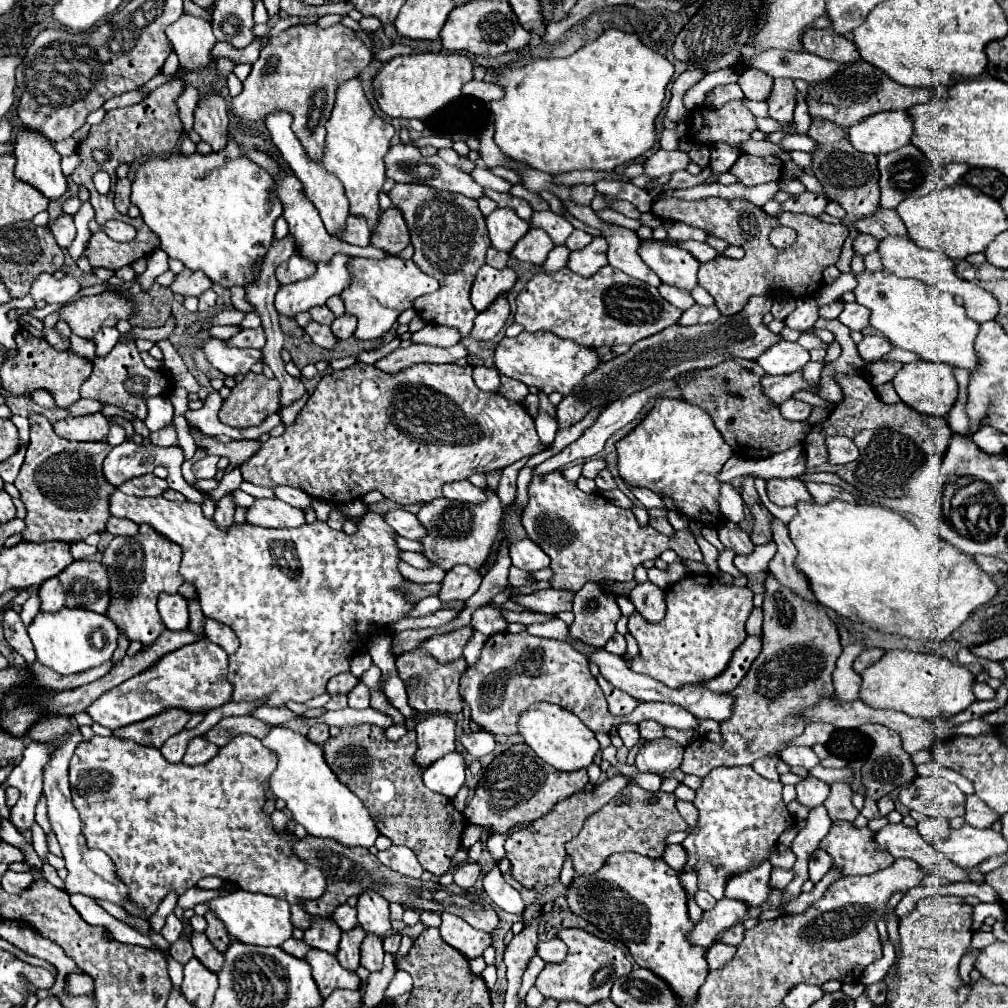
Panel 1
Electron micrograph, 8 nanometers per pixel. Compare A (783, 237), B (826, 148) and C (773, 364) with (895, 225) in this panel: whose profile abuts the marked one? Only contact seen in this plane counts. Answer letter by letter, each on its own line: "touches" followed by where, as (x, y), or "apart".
A: apart
B: touches (863, 217)
C: apart

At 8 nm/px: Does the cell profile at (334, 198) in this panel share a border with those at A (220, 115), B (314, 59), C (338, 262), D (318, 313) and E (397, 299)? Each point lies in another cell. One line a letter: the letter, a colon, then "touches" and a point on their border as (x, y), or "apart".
A: apart
B: touches (293, 132)
C: apart
D: apart
E: apart

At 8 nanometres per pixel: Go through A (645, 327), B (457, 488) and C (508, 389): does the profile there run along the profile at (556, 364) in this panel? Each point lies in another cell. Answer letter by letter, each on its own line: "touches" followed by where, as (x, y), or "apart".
A: touches (560, 338)
B: apart
C: touches (516, 379)

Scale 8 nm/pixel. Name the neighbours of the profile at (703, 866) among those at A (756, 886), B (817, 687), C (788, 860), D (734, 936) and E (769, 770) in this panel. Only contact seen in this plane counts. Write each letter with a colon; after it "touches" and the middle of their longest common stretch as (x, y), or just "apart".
A: touches (738, 873)
B: touches (727, 766)
C: touches (770, 851)
D: apart
E: touches (763, 776)

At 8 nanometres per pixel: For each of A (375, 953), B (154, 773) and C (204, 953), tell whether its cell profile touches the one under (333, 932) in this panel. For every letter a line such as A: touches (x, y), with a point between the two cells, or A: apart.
A: apart
B: touches (312, 924)
C: apart

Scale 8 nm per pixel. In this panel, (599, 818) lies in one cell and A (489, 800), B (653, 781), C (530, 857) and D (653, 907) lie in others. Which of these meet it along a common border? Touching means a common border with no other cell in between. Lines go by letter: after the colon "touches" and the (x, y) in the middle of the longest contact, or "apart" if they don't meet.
A: apart
B: touches (643, 788)
C: touches (592, 814)
D: touches (616, 852)

